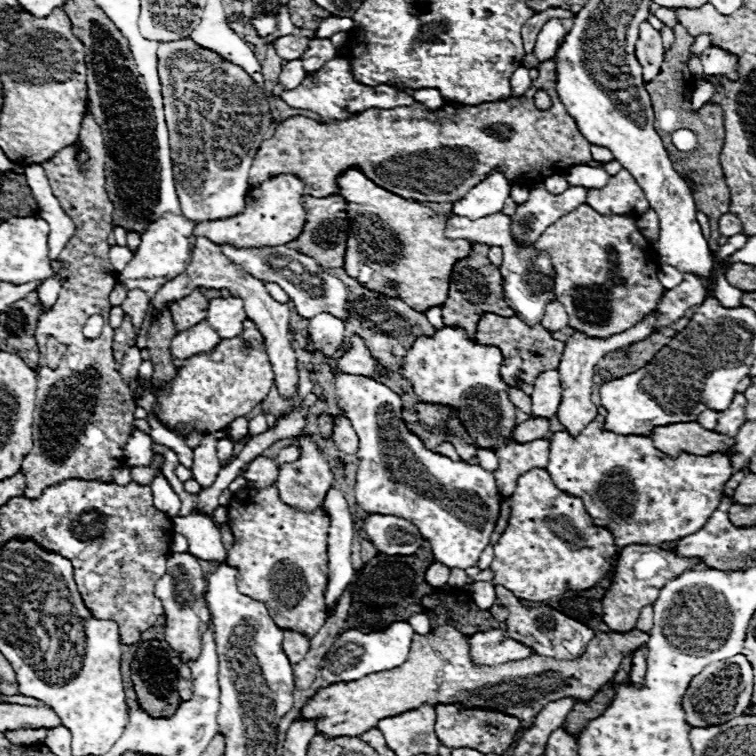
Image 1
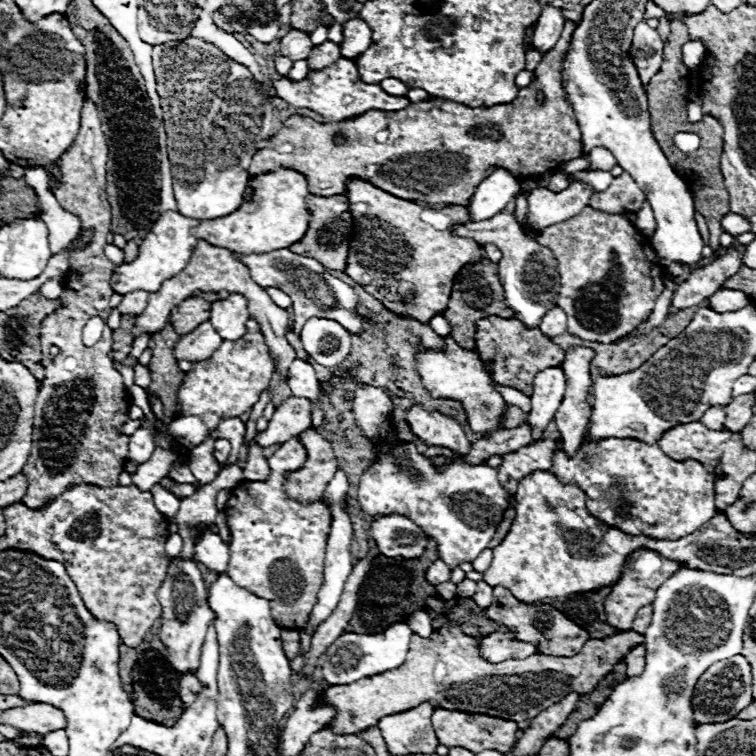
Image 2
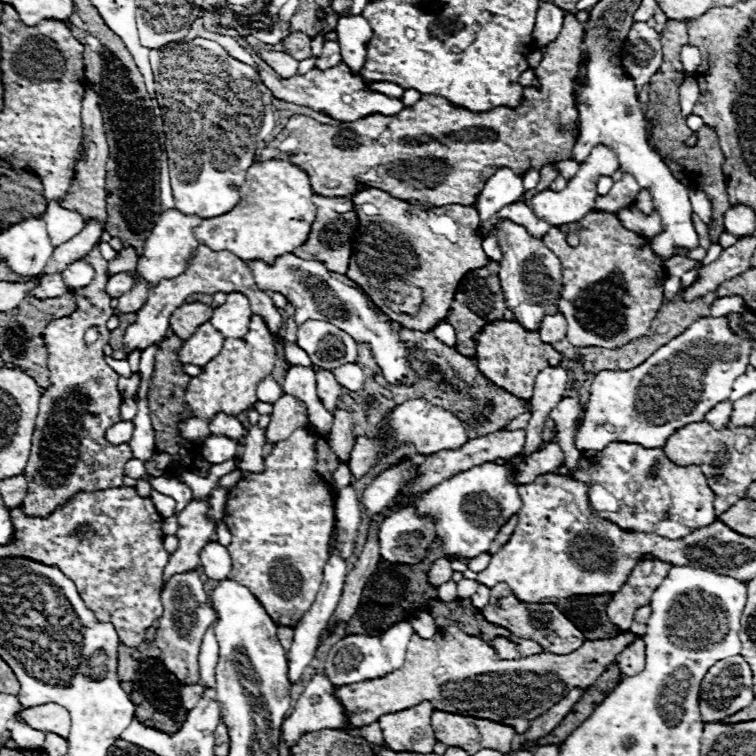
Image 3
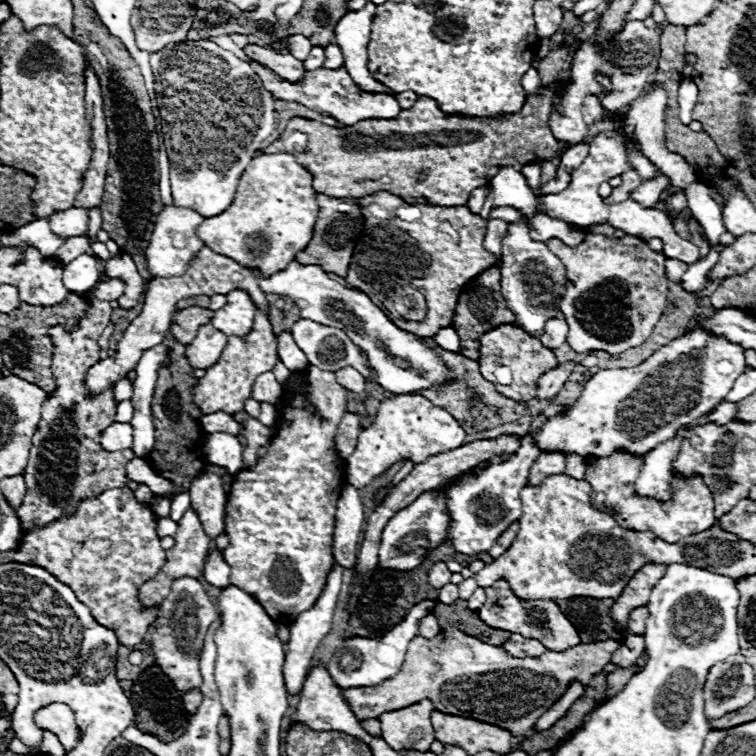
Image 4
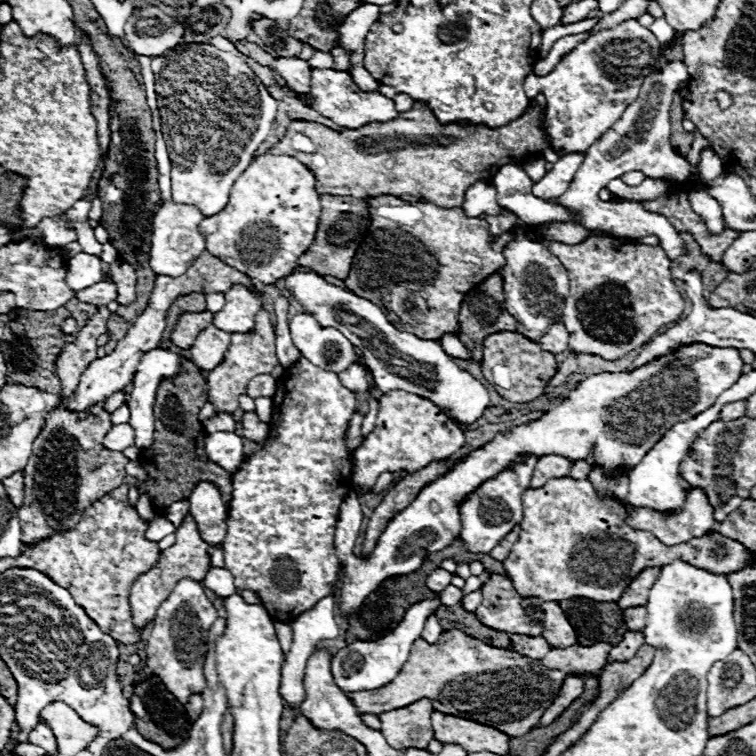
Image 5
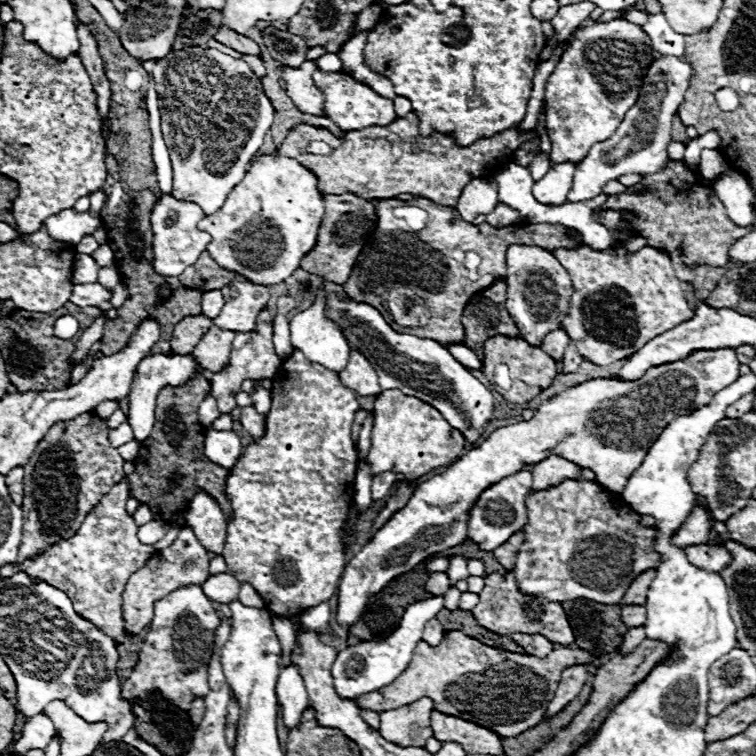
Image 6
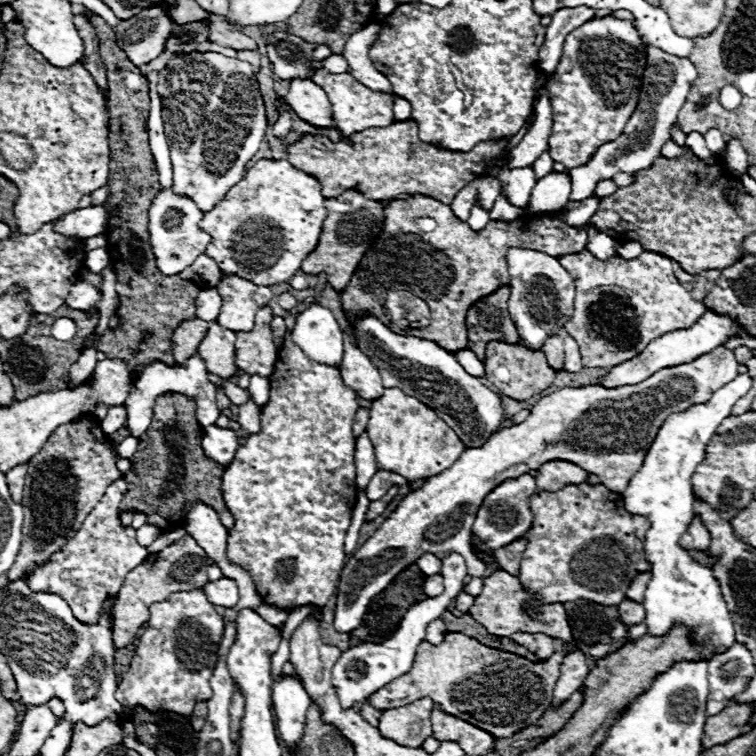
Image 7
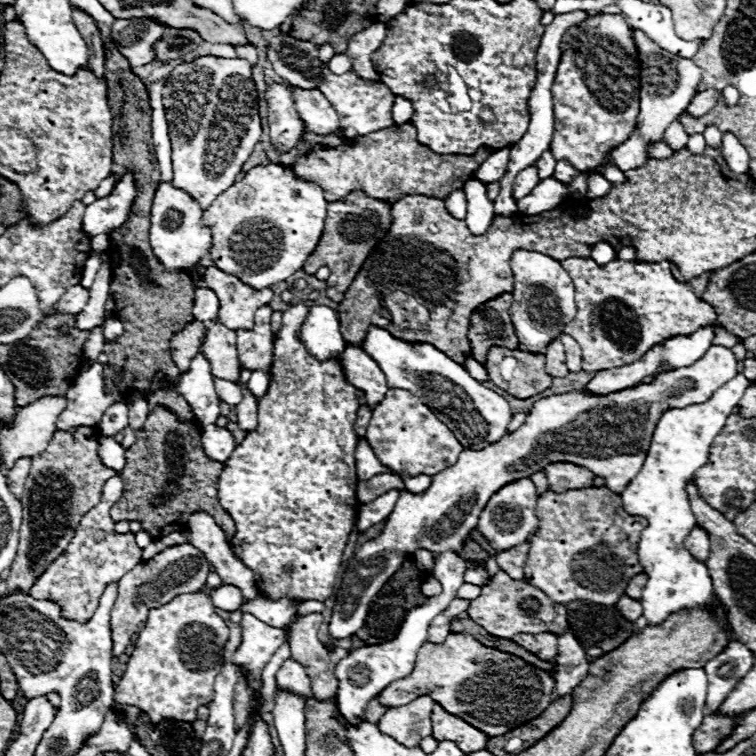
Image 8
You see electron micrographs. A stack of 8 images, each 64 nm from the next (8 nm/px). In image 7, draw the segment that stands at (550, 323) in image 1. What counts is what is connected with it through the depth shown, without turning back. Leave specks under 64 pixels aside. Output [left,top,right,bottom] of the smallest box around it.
[542,334,564,372]

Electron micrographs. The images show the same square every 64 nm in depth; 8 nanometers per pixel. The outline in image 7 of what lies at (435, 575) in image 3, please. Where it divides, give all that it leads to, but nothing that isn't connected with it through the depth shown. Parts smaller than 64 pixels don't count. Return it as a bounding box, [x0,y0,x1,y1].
[422,574,444,596]

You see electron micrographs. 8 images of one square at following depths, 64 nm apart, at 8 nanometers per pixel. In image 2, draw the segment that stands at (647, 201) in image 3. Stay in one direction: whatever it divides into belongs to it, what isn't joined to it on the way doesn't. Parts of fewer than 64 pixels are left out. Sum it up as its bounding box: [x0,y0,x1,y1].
[636,202,656,238]

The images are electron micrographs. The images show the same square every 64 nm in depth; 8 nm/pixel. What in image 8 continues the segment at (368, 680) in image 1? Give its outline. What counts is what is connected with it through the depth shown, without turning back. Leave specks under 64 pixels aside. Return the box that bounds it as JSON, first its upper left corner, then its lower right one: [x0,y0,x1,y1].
[378,634,554,736]

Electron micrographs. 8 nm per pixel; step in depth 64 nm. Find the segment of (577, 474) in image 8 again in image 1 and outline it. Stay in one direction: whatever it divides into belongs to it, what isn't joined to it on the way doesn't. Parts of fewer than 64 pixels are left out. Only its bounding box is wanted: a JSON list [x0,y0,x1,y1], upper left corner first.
[402,326,550,496]

